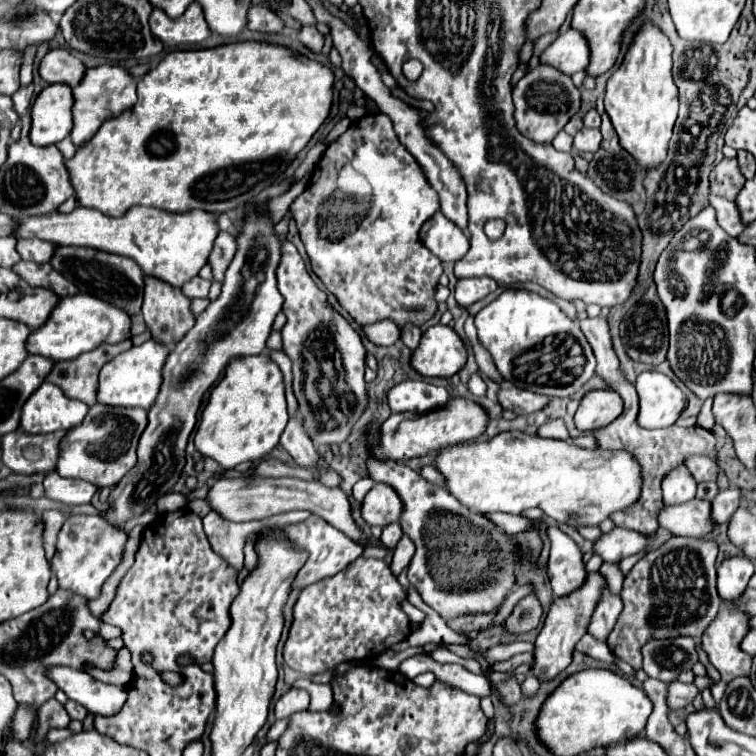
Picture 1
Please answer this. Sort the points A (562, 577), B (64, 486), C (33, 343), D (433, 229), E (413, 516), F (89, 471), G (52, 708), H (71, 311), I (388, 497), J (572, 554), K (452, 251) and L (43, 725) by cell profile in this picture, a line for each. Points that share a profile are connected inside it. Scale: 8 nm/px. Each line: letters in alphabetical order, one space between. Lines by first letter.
A J
B
C H
D K
E
F
G L
I

